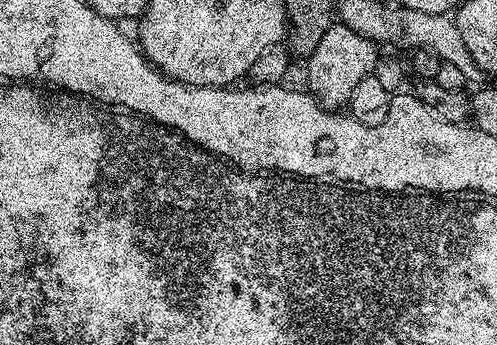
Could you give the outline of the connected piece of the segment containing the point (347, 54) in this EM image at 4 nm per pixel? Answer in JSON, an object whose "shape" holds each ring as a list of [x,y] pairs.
{"shape":[[[334,22],[321,37],[321,44],[308,56],[308,88],[318,100],[320,106],[327,110],[340,110],[351,100],[353,90],[365,77],[374,74],[379,63],[378,46],[371,39],[363,38],[350,24]]]}

